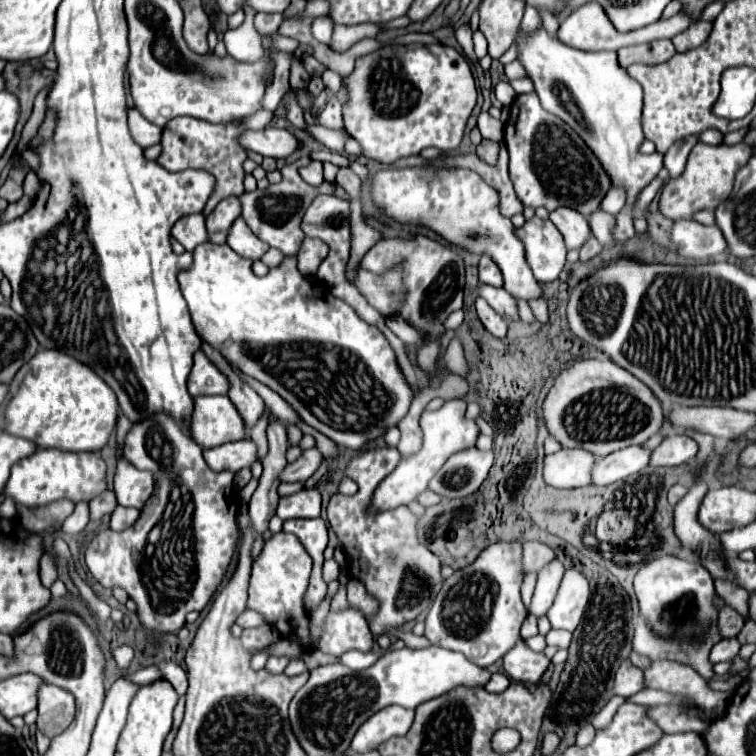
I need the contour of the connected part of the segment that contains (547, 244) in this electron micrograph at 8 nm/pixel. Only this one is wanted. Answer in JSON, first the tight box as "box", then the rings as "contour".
{"box":[516,217,566,283],"contour":[[[534,217],[522,229],[516,229],[516,235],[522,237],[522,243],[526,239],[526,259],[538,283],[554,281],[566,263],[564,239],[556,225]]]}

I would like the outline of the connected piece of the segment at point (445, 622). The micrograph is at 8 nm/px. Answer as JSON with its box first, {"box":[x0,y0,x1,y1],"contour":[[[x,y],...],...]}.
{"box":[424,543,528,667],"contour":[[[494,543],[488,545],[472,565],[458,569],[452,577],[448,577],[424,619],[424,637],[438,647],[460,649],[460,653],[478,667],[490,667],[502,659],[502,655],[520,639],[520,625],[528,615],[520,599],[520,559],[520,543]]]}

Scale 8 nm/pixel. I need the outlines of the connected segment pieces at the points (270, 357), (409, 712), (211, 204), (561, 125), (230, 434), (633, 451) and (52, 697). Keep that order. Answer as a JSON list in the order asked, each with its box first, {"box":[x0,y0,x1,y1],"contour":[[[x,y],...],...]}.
[{"box":[178,245,412,449],"contour":[[[198,245],[192,255],[194,261],[178,273],[178,283],[198,337],[220,351],[242,373],[286,399],[306,425],[342,447],[360,449],[368,441],[382,437],[388,427],[394,427],[406,415],[412,389],[402,377],[386,337],[362,321],[346,301],[334,297],[328,285],[302,277],[296,259],[286,257],[268,275],[258,277],[252,271],[252,261],[238,257],[228,245]]]},{"box":[352,705,414,753],"contour":[[[390,705],[370,717],[354,735],[352,749],[356,753],[368,753],[378,749],[390,737],[402,737],[408,733],[414,721],[414,709],[402,709],[398,705]]]},{"box":[156,111,274,215],"contour":[[[260,111],[254,113],[250,117],[244,119],[244,123],[240,127],[232,125],[232,123],[208,123],[202,119],[194,119],[194,117],[182,117],[172,119],[162,133],[162,155],[156,159],[164,169],[168,171],[182,171],[182,169],[204,169],[208,173],[212,173],[216,177],[216,185],[214,191],[204,207],[204,215],[210,215],[214,211],[214,207],[230,195],[242,195],[244,187],[244,167],[242,163],[246,161],[246,151],[238,145],[238,135],[246,129],[264,129],[268,127],[268,123],[272,121],[274,113],[272,111]]]},{"box":[504,93,612,217],"contour":[[[536,93],[516,97],[508,125],[504,127],[504,141],[510,153],[510,179],[524,207],[544,207],[548,211],[572,207],[584,217],[590,217],[590,213],[600,209],[602,199],[612,189],[612,181],[606,169],[602,169],[602,163],[598,163],[598,157],[590,153],[590,147],[570,125],[542,109]]]},{"box":[190,395,248,449],"contour":[[[228,395],[196,397],[190,431],[194,441],[202,445],[202,449],[248,437],[244,421],[234,403],[230,403]]]},{"box":[592,445,652,485],"contour":[[[632,445],[622,451],[610,453],[596,463],[592,471],[592,483],[610,485],[626,479],[628,475],[640,473],[642,469],[646,469],[646,465],[650,465],[650,455],[652,449],[646,449],[642,445]]]},{"box":[36,683,74,737],"contour":[[[42,683],[38,689],[38,721],[36,727],[48,735],[56,737],[74,719],[74,695],[58,685]]]}]

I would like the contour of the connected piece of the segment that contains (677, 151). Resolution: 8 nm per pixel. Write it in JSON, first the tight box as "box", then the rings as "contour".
{"box":[664,137,698,179],"contour":[[[686,137],[682,141],[678,141],[676,145],[672,145],[668,149],[668,153],[664,155],[664,167],[668,169],[670,173],[670,179],[676,179],[682,175],[684,167],[686,167],[686,159],[688,159],[688,153],[690,149],[698,143],[696,137]]]}

